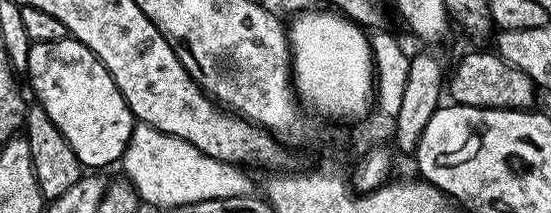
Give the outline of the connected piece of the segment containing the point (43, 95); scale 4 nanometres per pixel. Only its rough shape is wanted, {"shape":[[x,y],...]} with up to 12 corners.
{"shape":[[80,42],[31,43],[37,102],[86,169],[117,164],[136,126]]}

